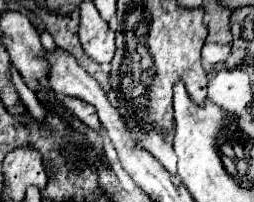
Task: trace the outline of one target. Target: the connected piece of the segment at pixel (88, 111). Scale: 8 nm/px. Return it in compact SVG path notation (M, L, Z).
M62 96L62 104L64 104L78 120L82 120L88 128L98 130L100 120L98 120L98 114L94 112L94 106L86 104L84 100L78 100L78 98L74 98L74 96Z

